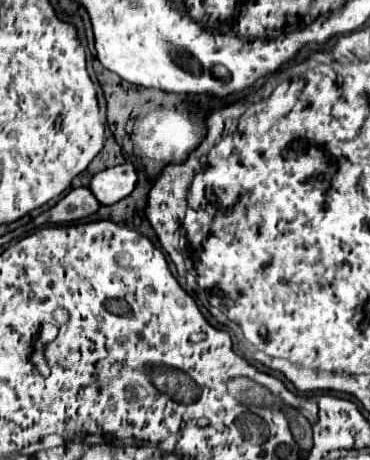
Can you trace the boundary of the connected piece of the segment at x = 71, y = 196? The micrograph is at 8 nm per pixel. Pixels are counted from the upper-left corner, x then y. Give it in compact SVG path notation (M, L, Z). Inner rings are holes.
M89 187L71 189L49 211L49 221L51 223L71 223L71 221L79 221L79 219L85 219L85 217L97 213L99 207L101 207L101 203L97 201L97 197L91 193Z

